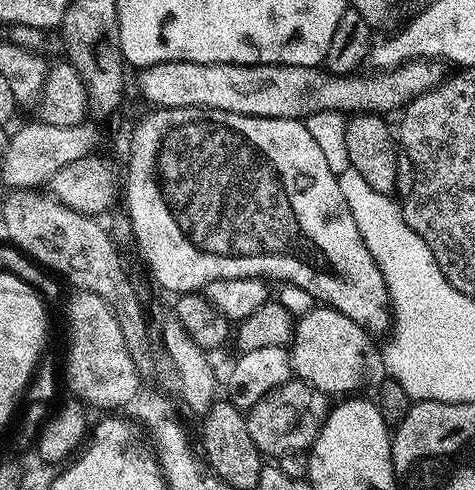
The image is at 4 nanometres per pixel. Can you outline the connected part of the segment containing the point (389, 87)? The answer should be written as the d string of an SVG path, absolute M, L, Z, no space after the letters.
M179 60L155 64L143 69L139 76L141 94L156 108L209 108L210 110L226 110L230 114L242 114L243 116L269 116L270 118L298 120L322 110L334 110L345 114L362 112L388 114L391 108L398 107L399 109L414 97L422 95L423 92L429 92L435 84L440 83L442 73L436 68L439 67L430 60L411 60L409 64L394 68L391 72L370 74L372 76L368 78L358 74L330 77L319 67L307 68L285 64L199 64L189 60Z

